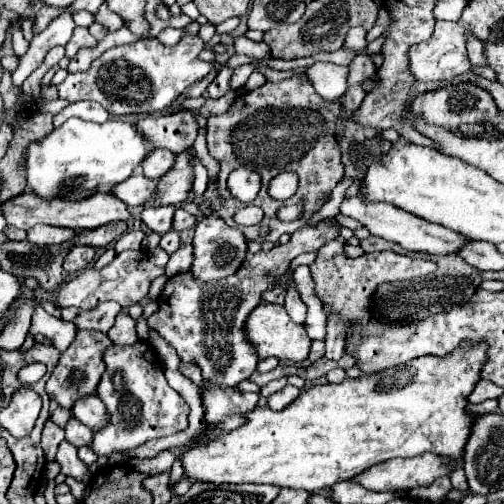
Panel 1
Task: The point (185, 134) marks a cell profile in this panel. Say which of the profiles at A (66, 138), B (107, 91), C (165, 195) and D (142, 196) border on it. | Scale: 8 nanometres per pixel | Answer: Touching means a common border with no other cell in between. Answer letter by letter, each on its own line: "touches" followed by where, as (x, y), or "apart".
A: touches (144, 133)
B: touches (151, 115)
C: touches (184, 150)
D: apart

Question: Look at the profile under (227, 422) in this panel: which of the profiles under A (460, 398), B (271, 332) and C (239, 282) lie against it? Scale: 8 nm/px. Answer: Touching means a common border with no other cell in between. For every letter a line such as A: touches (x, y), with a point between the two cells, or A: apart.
A: touches (238, 426)
B: apart
C: touches (218, 386)

